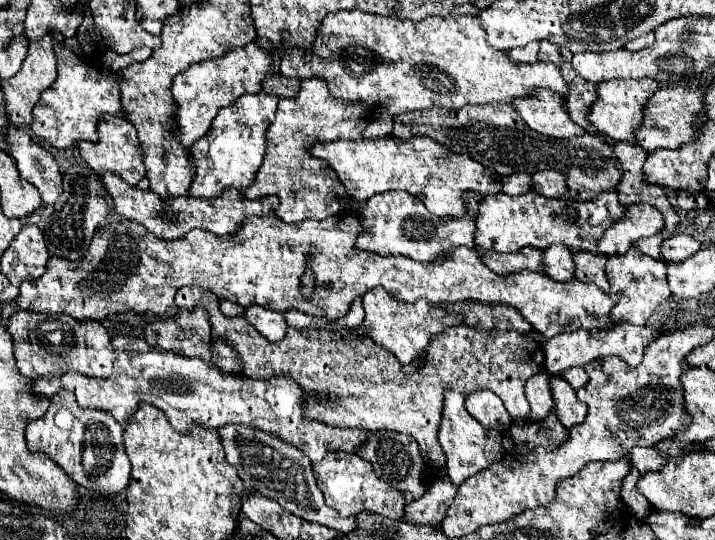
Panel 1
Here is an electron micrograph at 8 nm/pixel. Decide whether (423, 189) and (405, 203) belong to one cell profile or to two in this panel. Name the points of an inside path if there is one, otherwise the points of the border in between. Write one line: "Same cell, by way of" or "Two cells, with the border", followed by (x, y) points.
Two cells, with the border (365, 202), (380, 193), (402, 190), (417, 197), (424, 203), (430, 213), (438, 217), (461, 219), (467, 213), (465, 194), (470, 192), (478, 196)

